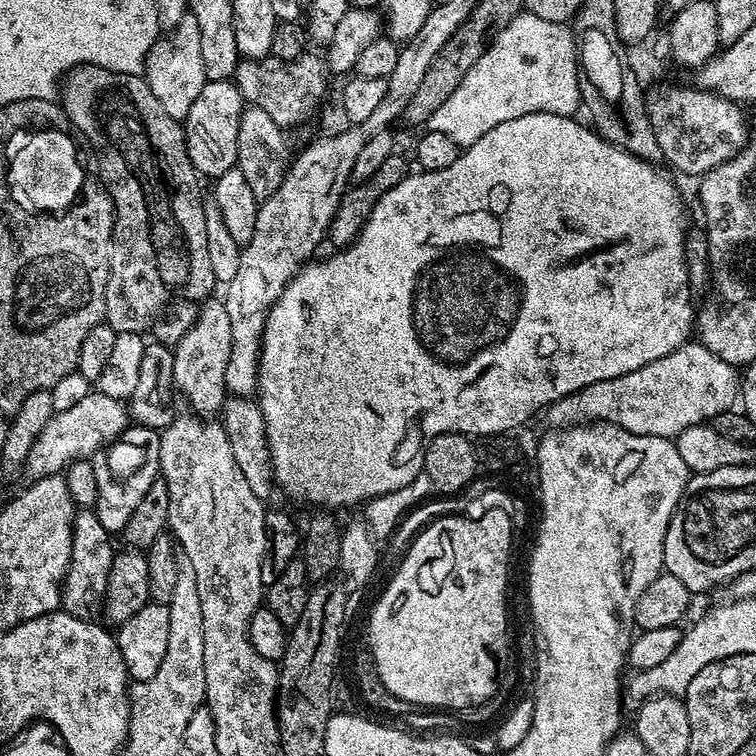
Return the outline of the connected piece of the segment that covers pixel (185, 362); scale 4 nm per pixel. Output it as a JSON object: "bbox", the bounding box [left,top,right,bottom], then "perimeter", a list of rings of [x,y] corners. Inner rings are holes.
{"bbox":[174,298,230,418],"perimeter":[[[208,298],[203,301],[199,305],[200,313],[198,314],[198,318],[194,322],[194,326],[190,326],[190,330],[186,330],[186,334],[181,338],[181,340],[176,343],[176,347],[174,349],[174,382],[176,383],[179,395],[181,397],[184,396],[188,399],[188,404],[193,413],[199,414],[204,418],[212,418],[219,413],[220,409],[223,408],[224,402],[226,399],[226,389],[224,383],[226,382],[226,366],[230,362],[230,314],[226,314],[226,306],[224,305],[223,299],[220,298]]]}

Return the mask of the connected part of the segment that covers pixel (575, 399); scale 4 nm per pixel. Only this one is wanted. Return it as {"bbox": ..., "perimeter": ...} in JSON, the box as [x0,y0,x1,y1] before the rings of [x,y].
{"bbox":[546,342,738,438],"perimeter":[[[689,342],[666,354],[666,358],[658,358],[630,374],[622,374],[618,378],[610,378],[602,382],[594,382],[585,388],[579,388],[574,394],[564,396],[549,404],[546,409],[549,425],[571,426],[585,422],[603,422],[617,424],[628,432],[643,436],[666,436],[675,438],[682,430],[690,426],[707,424],[718,414],[729,411],[738,400],[738,372],[735,367],[722,358],[714,355],[708,347],[699,342]]]}

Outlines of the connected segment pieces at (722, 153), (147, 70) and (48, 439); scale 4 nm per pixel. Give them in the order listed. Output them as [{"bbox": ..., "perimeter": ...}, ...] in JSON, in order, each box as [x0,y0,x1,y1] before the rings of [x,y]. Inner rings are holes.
[{"bbox":[644,84,750,178],"perimeter":[[[660,84],[652,89],[649,87],[644,94],[644,105],[650,126],[654,126],[654,134],[658,137],[658,147],[664,155],[663,163],[669,169],[677,168],[684,176],[699,178],[737,156],[748,144],[750,129],[748,120],[744,117],[745,109],[737,101],[717,96],[715,92],[705,92],[698,86],[691,87],[671,88],[668,84]]]},{"bbox":[143,14,208,122],"perimeter":[[[191,14],[184,16],[176,28],[156,41],[148,52],[143,75],[150,90],[154,90],[154,98],[162,102],[162,110],[166,110],[170,118],[181,122],[185,120],[190,114],[190,106],[194,106],[194,98],[202,94],[202,86],[208,80],[202,64],[202,30],[199,29],[198,18]]]},{"bbox":[23,390,130,481],"perimeter":[[[90,390],[85,398],[74,403],[69,410],[53,415],[43,427],[27,455],[23,475],[26,474],[29,481],[59,475],[72,461],[95,455],[105,444],[119,437],[129,424],[130,413],[123,401],[110,398],[100,391]]]}]

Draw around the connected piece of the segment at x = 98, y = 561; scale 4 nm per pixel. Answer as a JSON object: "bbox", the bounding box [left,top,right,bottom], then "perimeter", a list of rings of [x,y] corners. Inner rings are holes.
{"bbox":[60,508,114,620],"perimeter":[[[81,508],[72,517],[72,549],[70,566],[64,575],[64,587],[60,594],[63,611],[83,620],[92,620],[101,615],[106,598],[106,582],[110,578],[110,562],[114,555],[113,533],[98,522],[98,514],[90,508]]]}

